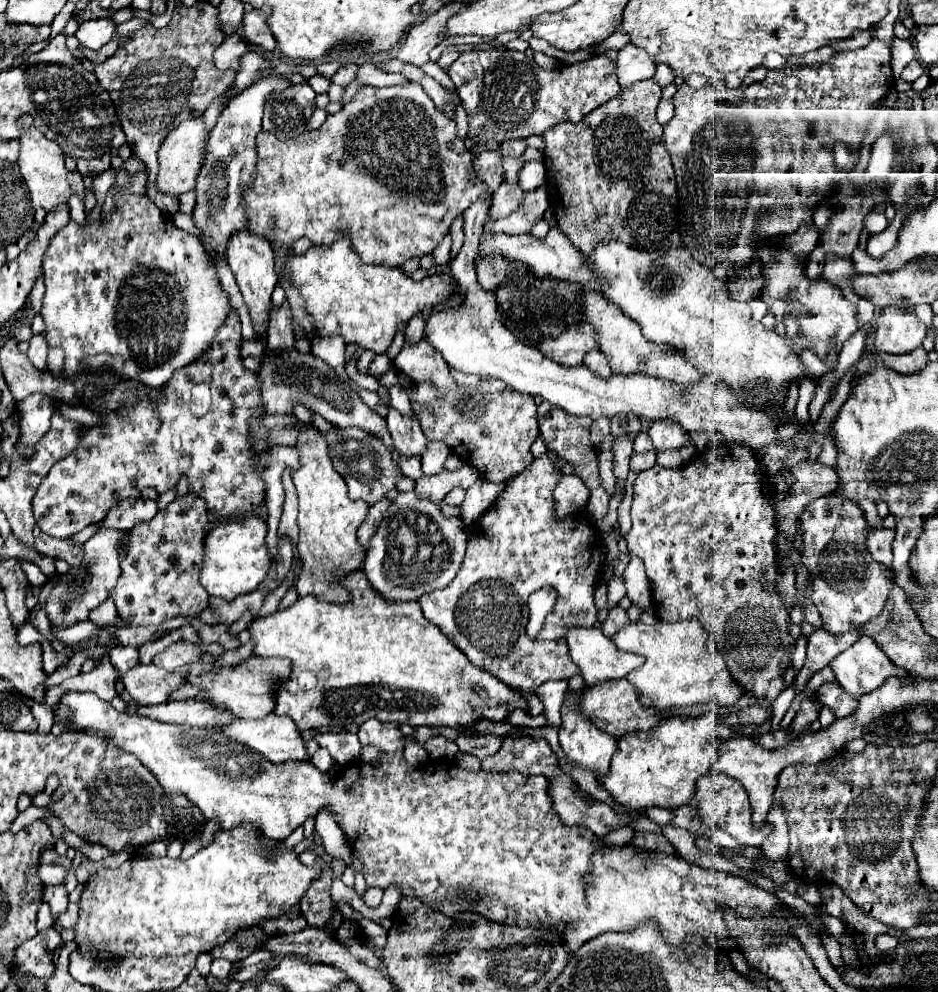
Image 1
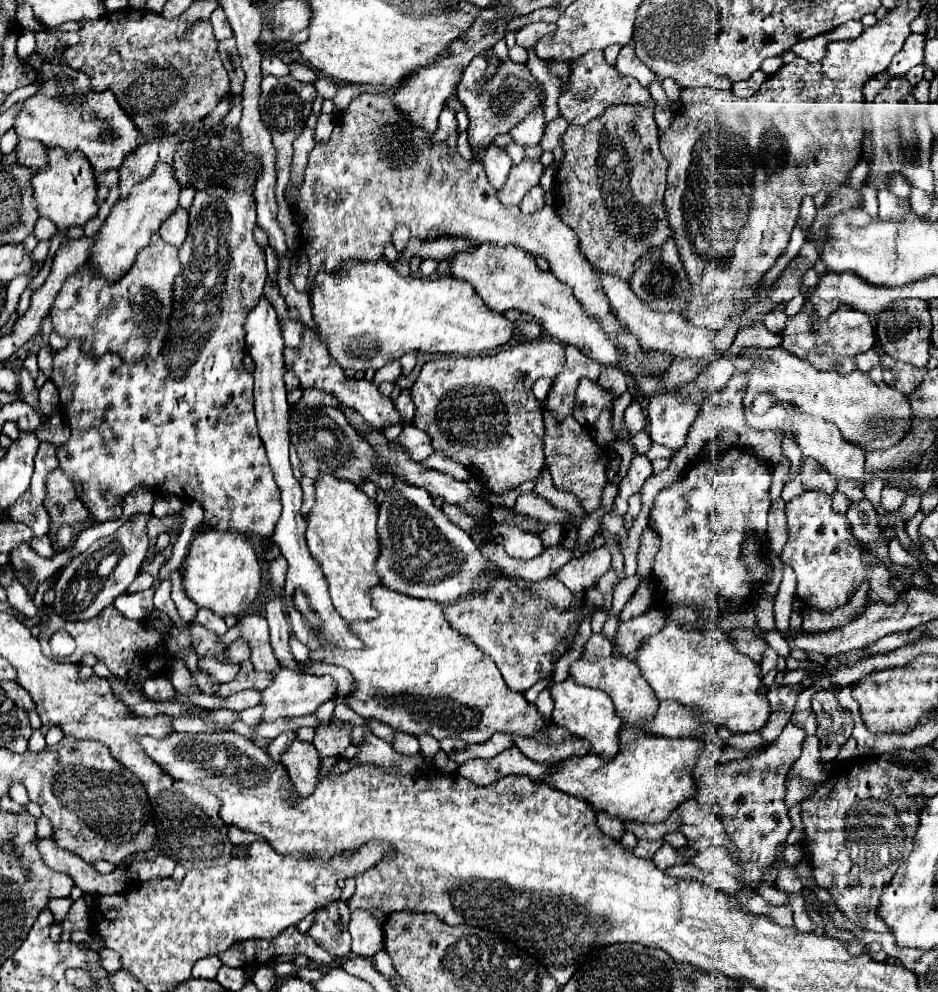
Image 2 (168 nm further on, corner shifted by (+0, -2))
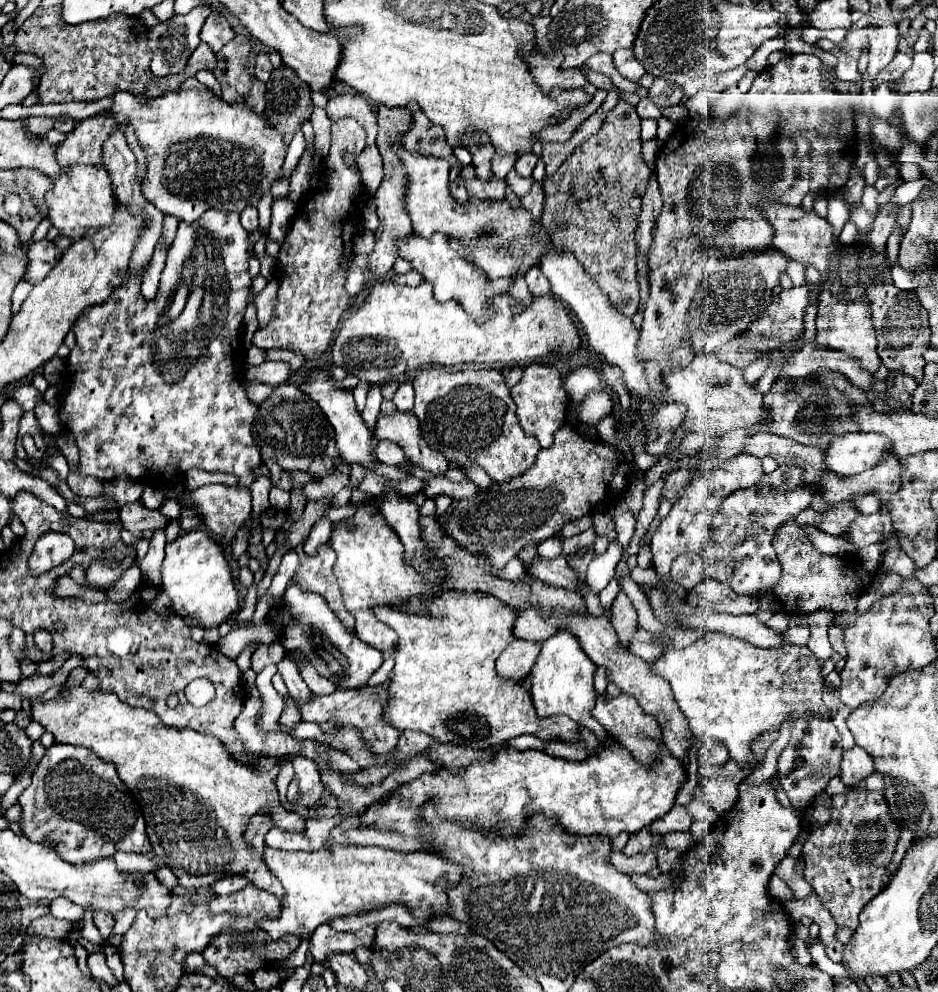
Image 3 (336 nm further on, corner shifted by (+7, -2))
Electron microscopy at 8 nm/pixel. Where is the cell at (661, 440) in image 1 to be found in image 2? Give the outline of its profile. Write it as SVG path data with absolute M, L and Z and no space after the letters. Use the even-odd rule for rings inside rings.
M655 394L649 398L649 436L657 444L663 444L671 450L679 450L685 444L687 430L695 418L697 408L693 404L681 402L673 394Z

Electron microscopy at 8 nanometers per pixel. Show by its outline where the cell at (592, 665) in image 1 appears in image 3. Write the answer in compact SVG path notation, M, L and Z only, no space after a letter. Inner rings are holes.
M598 694L596 696L596 708L592 710L592 716L620 742L624 744L638 762L642 764L650 764L652 760L656 760L658 756L658 740L662 738L662 730L660 730L660 724L656 722L654 716L646 714L638 700L634 696L628 696L628 694L618 694L614 698L608 698L608 694ZM648 738L648 740L644 740Z

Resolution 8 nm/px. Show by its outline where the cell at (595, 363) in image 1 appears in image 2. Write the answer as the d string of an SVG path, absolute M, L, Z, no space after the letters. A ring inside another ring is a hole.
M567 346L567 364L559 372L559 376L553 378L551 390L547 398L543 400L543 410L549 410L555 414L555 418L561 422L569 416L569 406L573 406L573 396L577 392L577 386L583 378L595 382L599 378L599 364L579 352L579 348Z

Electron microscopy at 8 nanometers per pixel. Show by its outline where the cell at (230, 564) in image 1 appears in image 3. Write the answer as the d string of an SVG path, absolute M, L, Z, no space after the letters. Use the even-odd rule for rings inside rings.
M204 530L186 532L166 546L166 558L162 566L162 588L170 596L174 612L196 622L202 628L220 626L240 608L238 588L234 584L224 548Z

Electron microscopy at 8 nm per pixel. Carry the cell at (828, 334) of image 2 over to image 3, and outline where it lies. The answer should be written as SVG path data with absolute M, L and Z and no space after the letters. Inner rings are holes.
M824 294L822 304L818 306L814 342L860 360L862 366L870 372L876 372L880 366L880 358L876 354L874 326L870 320L870 306L866 302L842 302L832 294Z

